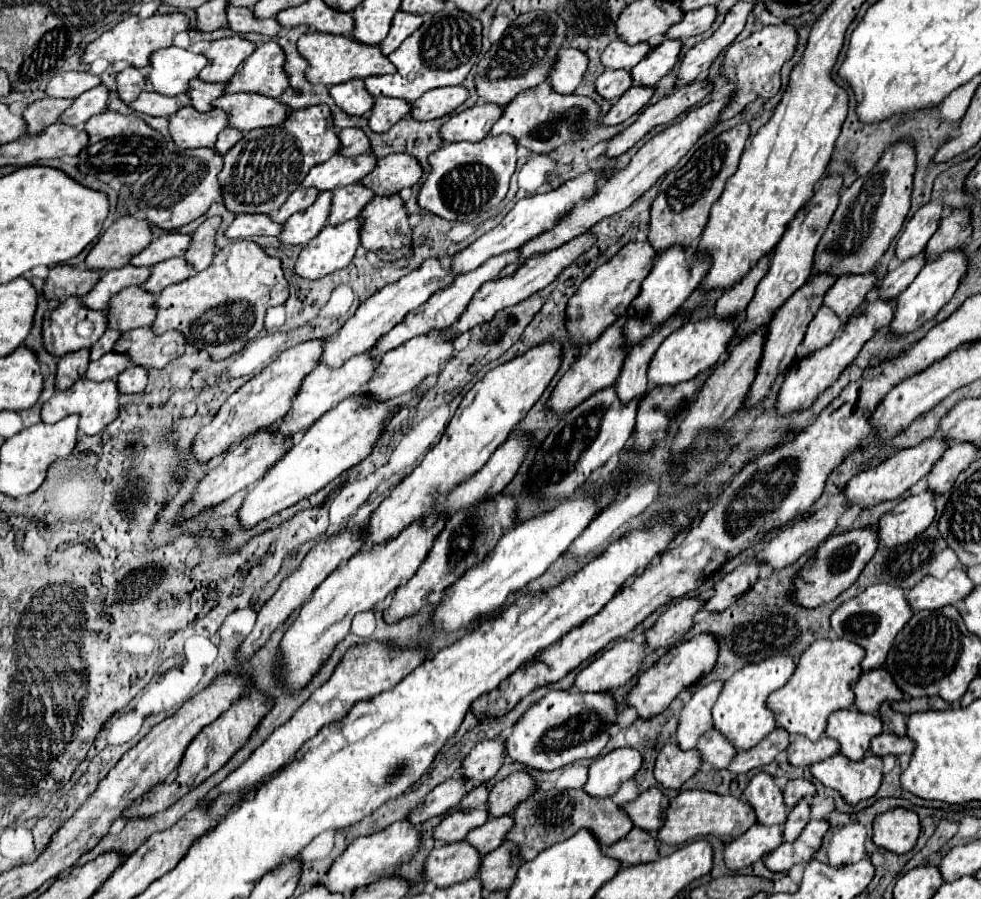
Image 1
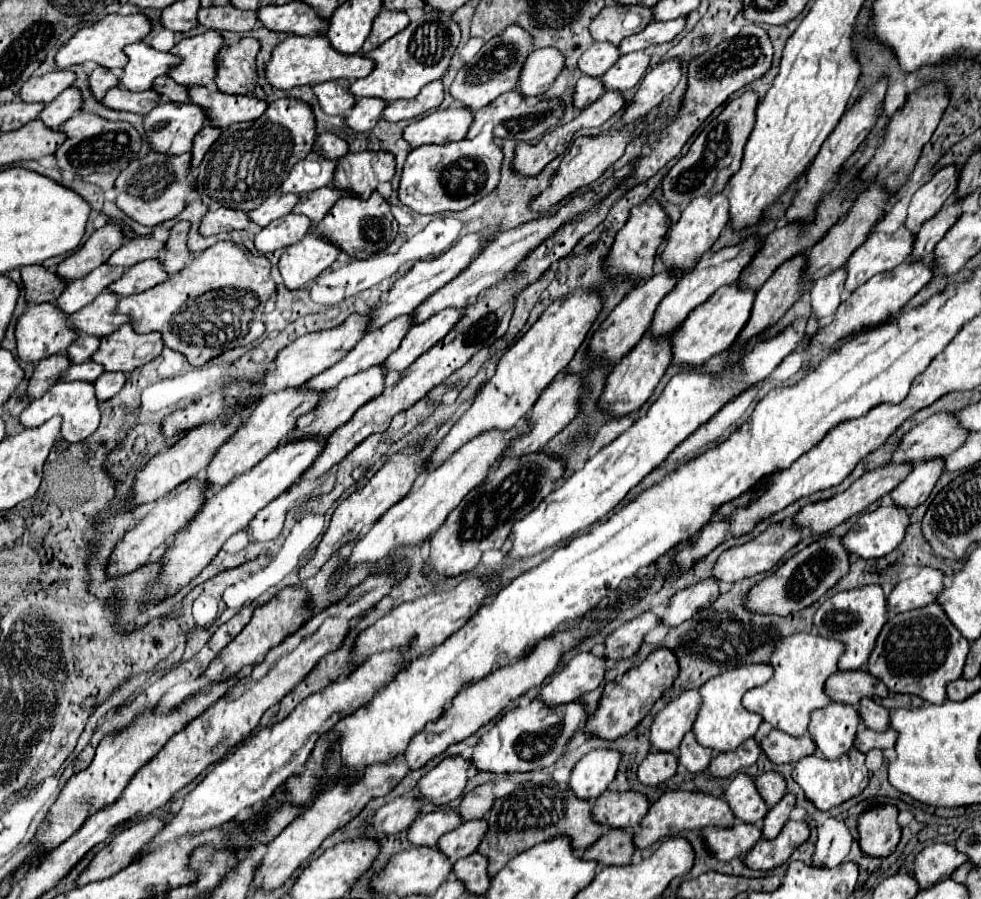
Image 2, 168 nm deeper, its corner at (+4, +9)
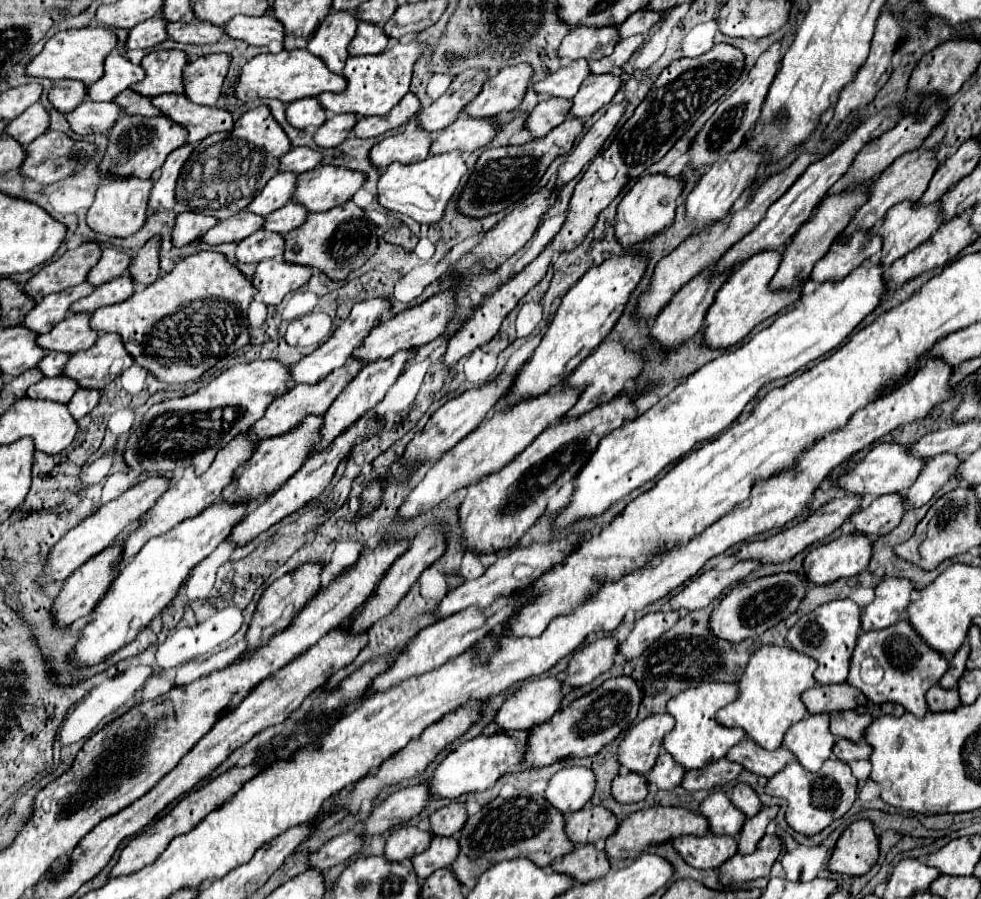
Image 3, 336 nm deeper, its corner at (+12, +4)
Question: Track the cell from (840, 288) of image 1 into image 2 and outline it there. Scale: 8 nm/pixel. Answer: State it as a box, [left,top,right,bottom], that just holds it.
[845,226,915,292]

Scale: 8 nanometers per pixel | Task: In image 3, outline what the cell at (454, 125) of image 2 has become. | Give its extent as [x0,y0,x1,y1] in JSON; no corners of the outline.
[371,127,433,169]

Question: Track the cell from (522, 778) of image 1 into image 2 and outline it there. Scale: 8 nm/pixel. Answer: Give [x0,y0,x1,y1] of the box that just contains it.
[459,782,495,820]

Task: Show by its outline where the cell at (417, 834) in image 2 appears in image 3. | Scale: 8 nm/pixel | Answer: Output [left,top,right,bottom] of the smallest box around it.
[385,825,433,861]

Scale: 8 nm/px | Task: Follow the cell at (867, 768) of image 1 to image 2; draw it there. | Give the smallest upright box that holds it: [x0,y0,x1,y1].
[793,750,869,810]

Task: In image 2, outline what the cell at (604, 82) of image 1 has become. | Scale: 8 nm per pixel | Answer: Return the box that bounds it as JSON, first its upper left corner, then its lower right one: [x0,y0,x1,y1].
[573,78,605,108]

